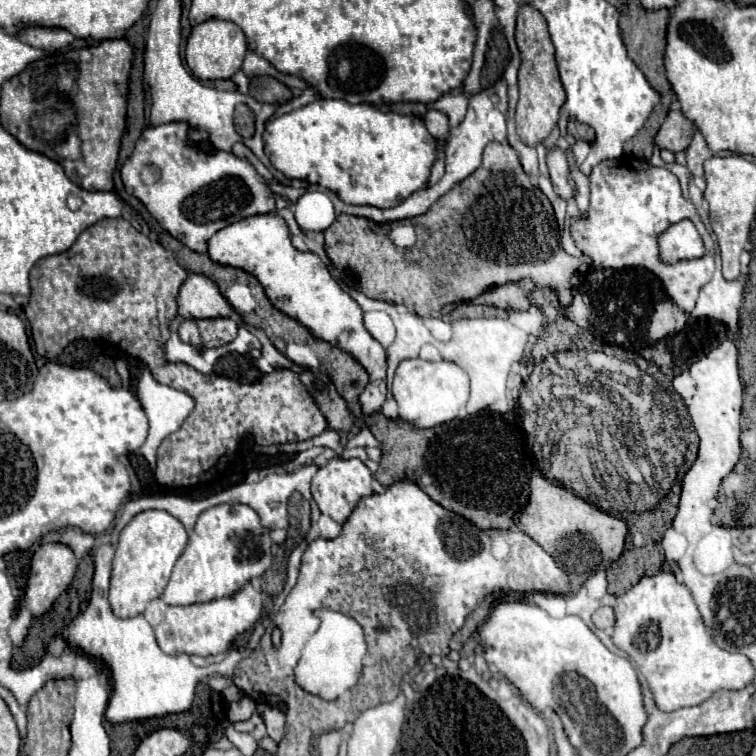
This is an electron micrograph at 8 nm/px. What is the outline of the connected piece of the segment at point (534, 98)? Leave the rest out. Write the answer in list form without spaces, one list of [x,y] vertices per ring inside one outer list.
[[[522,6],[518,14],[518,26],[516,26],[516,42],[522,54],[522,66],[518,72],[518,84],[520,84],[520,102],[516,108],[516,124],[518,124],[518,136],[526,146],[536,148],[542,144],[552,128],[556,126],[560,118],[560,108],[566,100],[564,86],[558,76],[556,60],[554,60],[554,44],[548,34],[548,26],[544,16],[534,10],[532,6]]]

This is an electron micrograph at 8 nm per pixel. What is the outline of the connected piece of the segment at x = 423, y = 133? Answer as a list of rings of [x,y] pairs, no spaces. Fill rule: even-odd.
[[[314,100],[298,110],[276,116],[266,122],[264,152],[272,166],[286,178],[320,184],[340,196],[346,204],[370,204],[378,208],[392,208],[400,200],[428,182],[430,168],[436,160],[436,140],[428,134],[424,122],[414,116],[400,116],[391,110],[369,104],[350,104],[346,100]]]

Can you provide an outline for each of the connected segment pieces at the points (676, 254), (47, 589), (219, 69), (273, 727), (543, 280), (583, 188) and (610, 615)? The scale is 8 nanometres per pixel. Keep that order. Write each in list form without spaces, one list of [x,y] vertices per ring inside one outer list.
[[[680,220],[672,224],[672,228],[666,228],[660,234],[658,244],[660,244],[660,260],[664,260],[666,264],[694,260],[704,256],[706,252],[702,238],[690,220]]]
[[[42,544],[34,552],[26,592],[22,598],[22,604],[32,612],[32,616],[42,616],[44,612],[48,612],[52,608],[56,598],[70,586],[74,572],[76,572],[76,566],[78,566],[78,562],[76,562],[72,550],[64,544]]]
[[[212,18],[212,20],[206,20],[206,22],[196,24],[192,28],[192,32],[188,36],[188,42],[186,42],[184,56],[186,56],[188,68],[200,80],[216,80],[216,78],[228,80],[228,78],[232,78],[240,70],[240,66],[244,62],[244,56],[246,56],[246,36],[234,22]]]
[[[260,704],[260,706],[258,706],[258,712],[260,712],[262,718],[264,718],[268,736],[278,744],[278,742],[284,738],[284,726],[286,726],[286,716],[284,716],[284,712],[280,712],[280,710],[274,708],[274,706],[266,706],[266,704]]]
[[[490,142],[484,148],[482,166],[478,166],[464,182],[446,192],[426,214],[414,218],[412,224],[416,228],[416,234],[422,234],[426,240],[422,240],[420,236],[418,242],[404,252],[390,242],[390,224],[376,224],[368,218],[340,214],[336,216],[332,226],[324,230],[326,254],[332,264],[344,274],[344,282],[348,286],[376,300],[406,304],[421,317],[439,317],[444,304],[470,301],[491,286],[520,282],[524,278],[532,280],[536,286],[554,290],[560,304],[568,308],[592,264],[588,256],[574,258],[562,250],[558,242],[560,232],[550,200],[526,176],[516,150],[500,142]]]
[[[578,168],[572,170],[572,178],[576,182],[576,202],[582,212],[582,218],[588,214],[588,196],[590,196],[590,182],[588,176],[584,176]]]
[[[602,606],[594,612],[592,616],[592,622],[596,624],[596,628],[602,628],[602,630],[608,630],[614,626],[614,612],[610,606]]]

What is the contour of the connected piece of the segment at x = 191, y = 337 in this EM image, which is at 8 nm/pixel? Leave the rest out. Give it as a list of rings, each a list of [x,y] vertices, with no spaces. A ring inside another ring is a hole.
[[[184,320],[178,328],[178,334],[180,334],[180,340],[182,342],[188,342],[188,344],[194,344],[198,346],[200,344],[200,334],[198,334],[198,326],[194,320]]]

